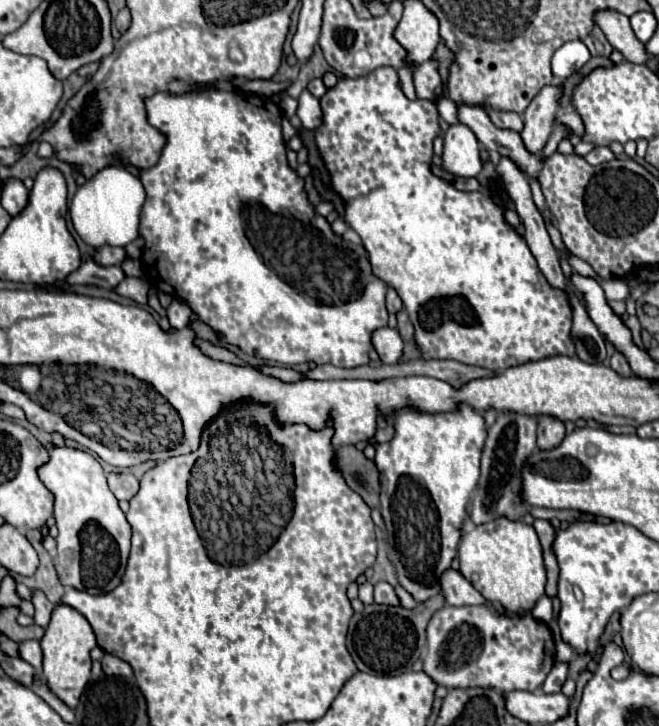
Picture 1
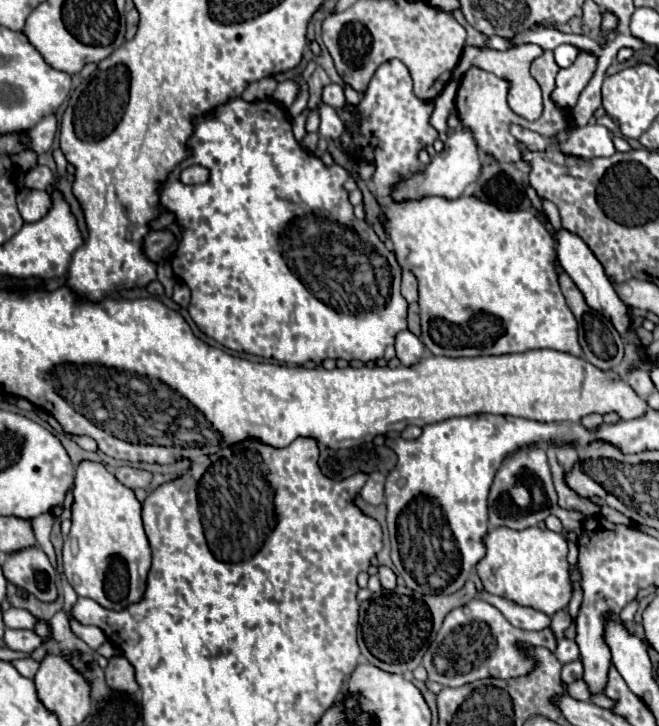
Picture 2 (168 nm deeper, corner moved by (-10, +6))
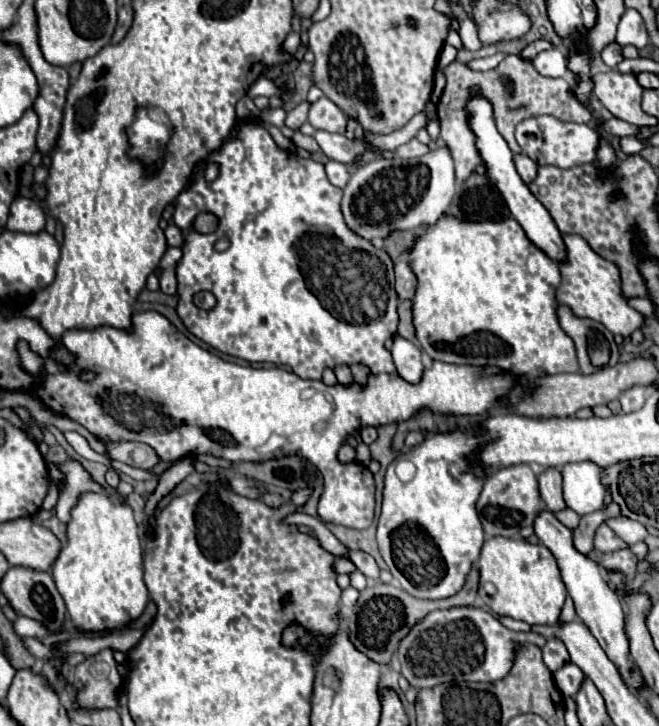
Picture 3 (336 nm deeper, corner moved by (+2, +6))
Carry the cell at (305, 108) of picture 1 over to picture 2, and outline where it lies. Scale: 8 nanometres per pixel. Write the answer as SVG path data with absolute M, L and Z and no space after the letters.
M324 102L318 104L318 110L320 110L320 134L324 138L330 138L336 144L340 144L340 136L344 132L344 124L336 116L336 110L334 108L328 108Z

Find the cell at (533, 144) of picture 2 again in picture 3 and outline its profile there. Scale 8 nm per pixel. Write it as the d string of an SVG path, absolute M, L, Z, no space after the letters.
M522 152L520 154L514 154L514 164L516 164L516 170L520 174L520 178L530 184L534 178L536 178L536 162L530 158L530 156L524 156Z

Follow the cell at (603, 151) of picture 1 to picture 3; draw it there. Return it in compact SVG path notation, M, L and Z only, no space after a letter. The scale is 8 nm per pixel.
M552 116L528 118L516 126L516 142L520 144L522 152L528 154L536 164L552 164L558 168L572 168L578 164L588 164L596 160L596 152L600 148L600 134L590 124L574 124L574 122L560 122Z

